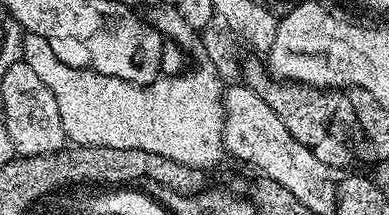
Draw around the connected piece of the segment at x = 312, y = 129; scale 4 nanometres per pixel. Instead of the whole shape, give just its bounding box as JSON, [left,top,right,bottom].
[243,61,358,171]

